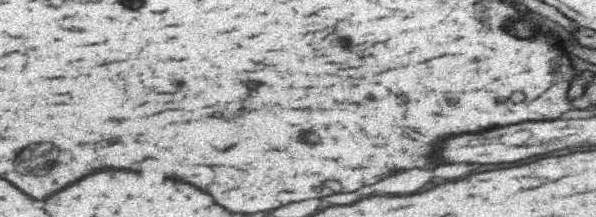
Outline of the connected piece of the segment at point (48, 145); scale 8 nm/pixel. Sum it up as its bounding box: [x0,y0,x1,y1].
[16,142,66,176]

